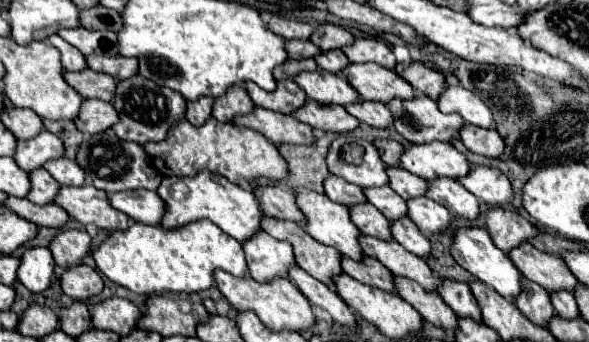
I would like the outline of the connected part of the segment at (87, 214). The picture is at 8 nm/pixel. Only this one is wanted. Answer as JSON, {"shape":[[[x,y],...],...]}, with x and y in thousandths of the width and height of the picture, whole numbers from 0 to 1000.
{"shape":[[[156,538],[136,550],[102,544],[92,596],[115,614],[115,632],[136,655],[163,655],[173,673],[214,673],[217,632],[183,596],[180,561],[170,561]]]}

